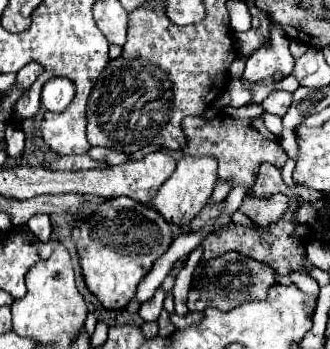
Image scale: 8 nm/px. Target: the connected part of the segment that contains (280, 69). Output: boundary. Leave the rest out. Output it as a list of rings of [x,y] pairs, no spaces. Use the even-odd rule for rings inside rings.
[[[277,23],[271,29],[271,43],[253,51],[247,57],[243,79],[261,81],[261,79],[275,77],[277,73],[285,77],[285,75],[291,75],[293,65],[295,65],[295,59],[289,51],[289,39],[283,33],[283,27]]]

